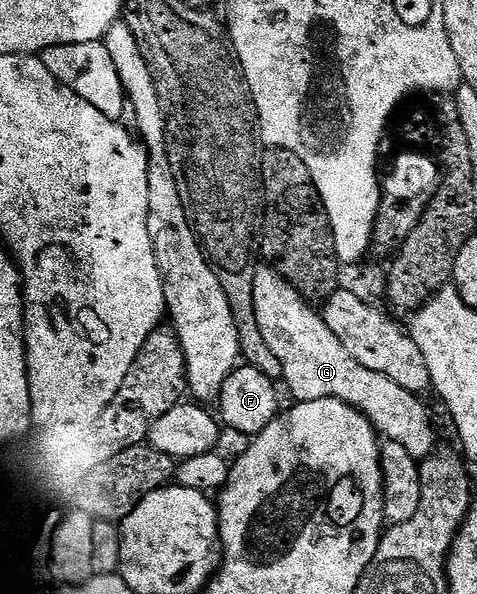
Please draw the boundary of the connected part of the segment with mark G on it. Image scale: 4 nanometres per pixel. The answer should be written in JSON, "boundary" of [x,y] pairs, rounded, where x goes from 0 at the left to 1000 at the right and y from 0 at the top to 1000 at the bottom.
{"boundary":[[[545,446],[535,455],[532,534],[541,534],[541,554],[549,561],[549,574],[558,574],[574,601],[591,608],[593,643],[604,645],[604,658],[614,665],[614,673],[639,678],[669,672],[706,672],[730,678],[740,689],[765,699],[807,741],[847,749],[862,769],[874,776],[887,776],[908,764],[912,753],[906,751],[914,746],[914,726],[906,721],[906,705],[897,700],[895,689],[881,680],[883,667],[862,665],[857,658],[843,655],[843,648],[818,641],[818,635],[784,628],[784,621],[767,621],[767,614],[753,611],[725,588],[725,581],[717,581],[717,574],[709,574],[709,567],[692,561],[677,529],[665,519],[660,524],[637,505],[635,493],[602,468],[579,470],[579,463],[570,463],[570,446]]]}

